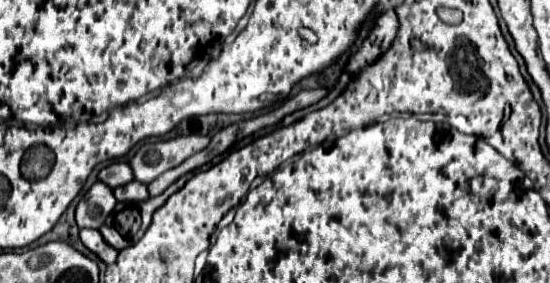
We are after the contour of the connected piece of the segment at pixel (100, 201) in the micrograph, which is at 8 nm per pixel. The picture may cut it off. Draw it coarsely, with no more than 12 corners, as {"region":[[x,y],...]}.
{"region":[[96,182],[76,206],[78,228],[100,228],[114,210],[112,190]]}

